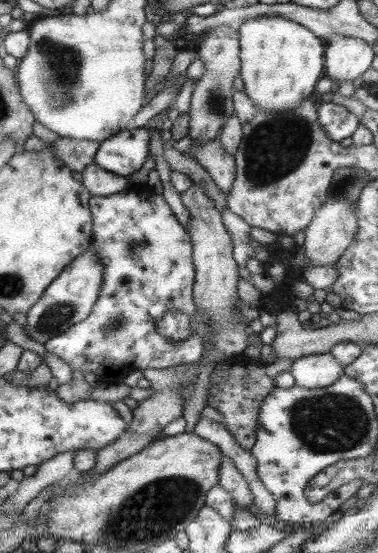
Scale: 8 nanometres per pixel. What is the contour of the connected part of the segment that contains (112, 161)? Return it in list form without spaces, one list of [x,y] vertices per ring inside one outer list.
[[[125,127],[99,144],[93,164],[108,173],[129,177],[149,156],[148,140],[149,133],[145,127]]]

